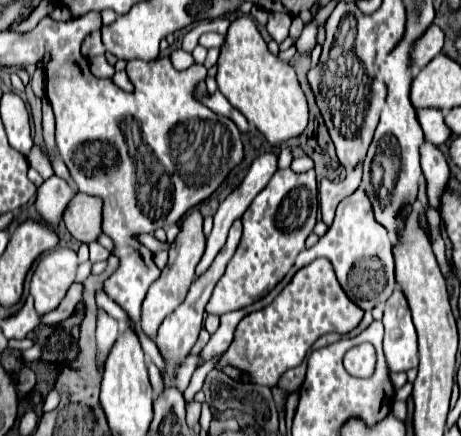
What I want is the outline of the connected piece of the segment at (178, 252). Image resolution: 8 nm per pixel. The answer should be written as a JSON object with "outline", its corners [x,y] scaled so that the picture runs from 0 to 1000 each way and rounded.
{"outline":[[[412,482],[395,509],[390,509],[390,532],[377,550],[377,560],[369,560],[369,578],[364,578],[364,601],[347,628],[347,638],[325,656],[317,688],[308,697],[308,757],[334,780],[351,734],[403,683],[403,670],[421,642],[421,615],[434,601],[438,583],[443,583],[443,560],[447,560],[447,537],[438,528],[438,509],[443,495],[434,491],[434,482]]]}

